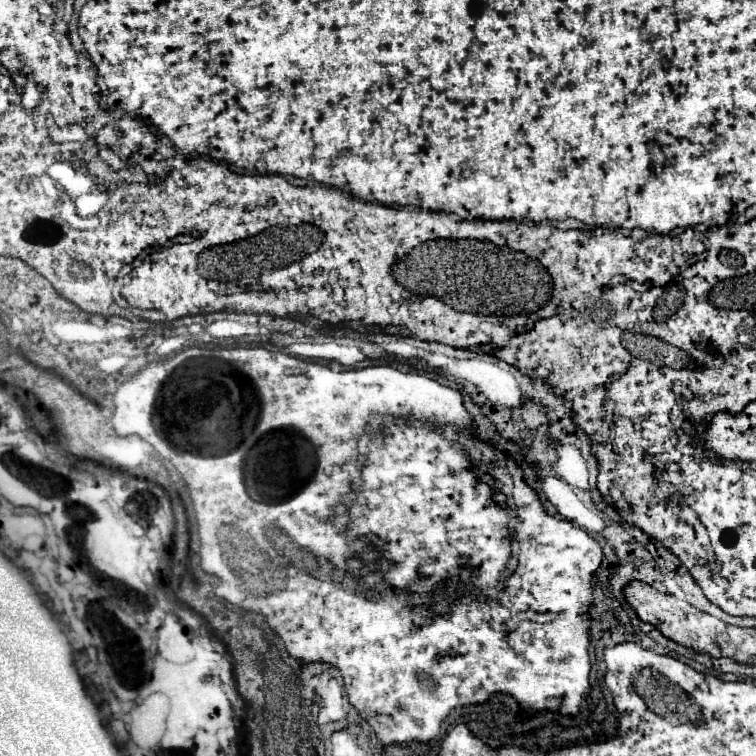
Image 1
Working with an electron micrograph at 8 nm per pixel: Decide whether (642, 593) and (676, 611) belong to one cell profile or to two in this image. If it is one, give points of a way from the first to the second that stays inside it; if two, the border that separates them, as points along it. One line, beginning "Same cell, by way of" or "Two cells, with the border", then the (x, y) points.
Same cell, by way of (659, 600)

